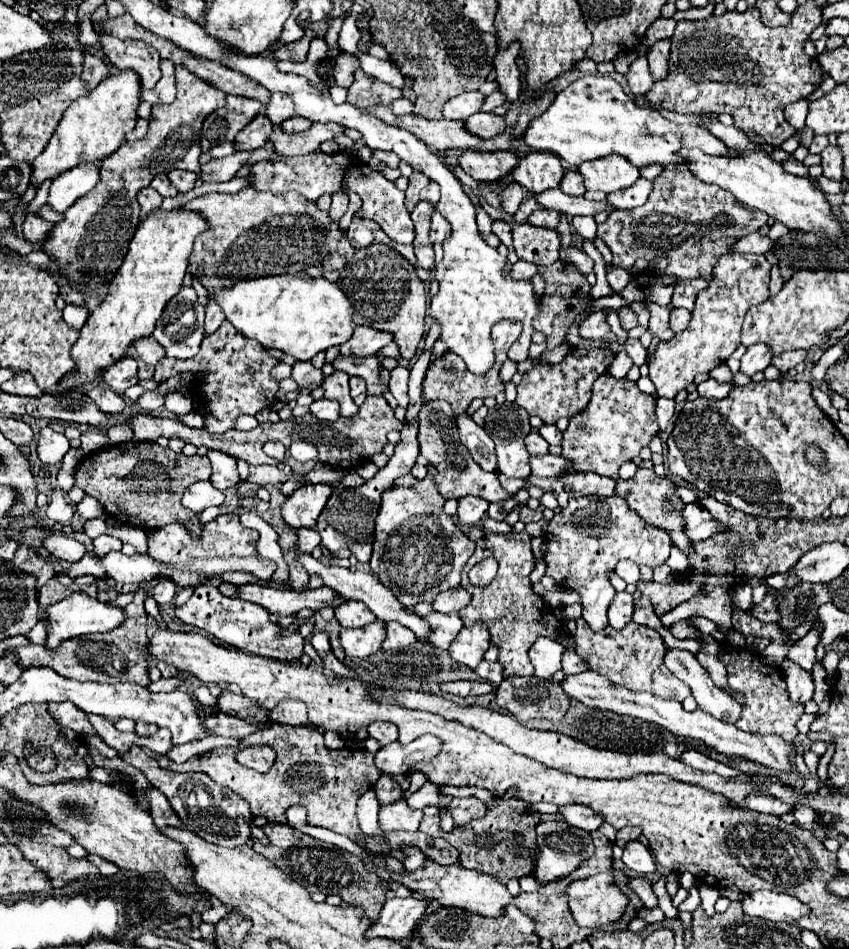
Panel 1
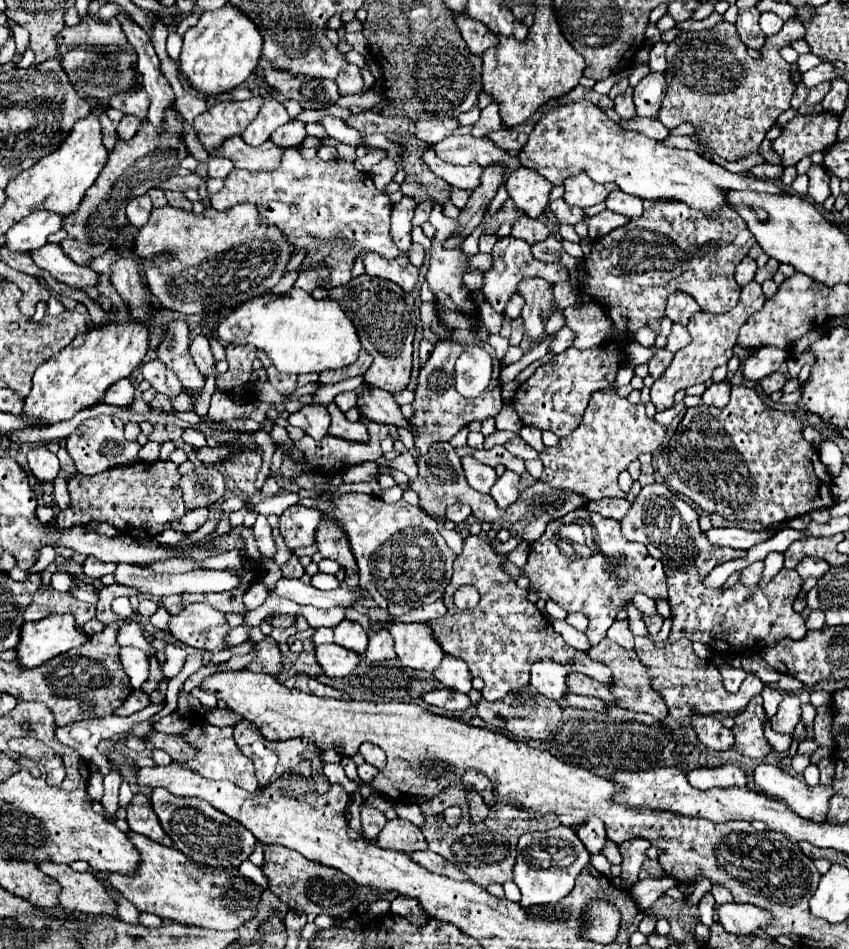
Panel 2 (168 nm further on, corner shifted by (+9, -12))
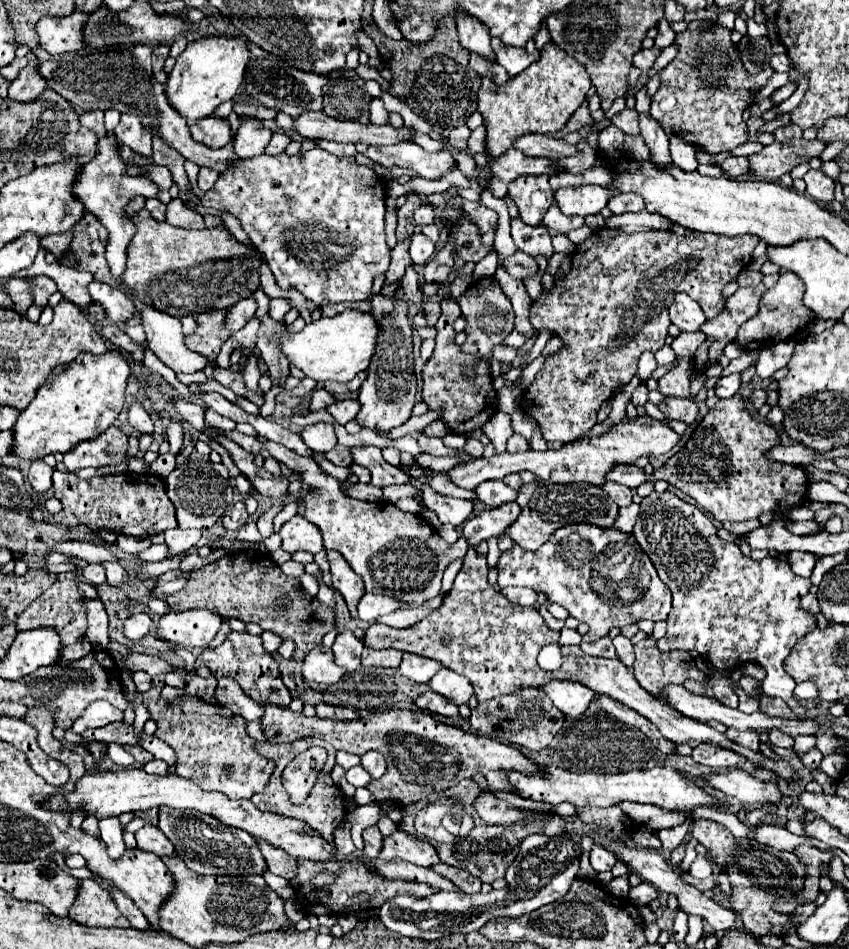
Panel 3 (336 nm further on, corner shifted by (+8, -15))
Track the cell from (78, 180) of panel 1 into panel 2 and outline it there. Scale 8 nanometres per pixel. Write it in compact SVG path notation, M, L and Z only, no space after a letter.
M38 209L18 221L8 233L6 233L6 247L12 251L28 253L32 249L38 249L46 243L48 235L56 233L62 227L62 215L52 213L48 209Z

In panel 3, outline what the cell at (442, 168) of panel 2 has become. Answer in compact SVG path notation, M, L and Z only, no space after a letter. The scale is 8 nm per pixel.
M399 142L391 146L369 146L363 152L369 160L391 168L391 166L401 166L401 168L411 168L419 176L427 180L437 180L451 168L455 168L455 158L449 152L427 152L421 146L413 142Z

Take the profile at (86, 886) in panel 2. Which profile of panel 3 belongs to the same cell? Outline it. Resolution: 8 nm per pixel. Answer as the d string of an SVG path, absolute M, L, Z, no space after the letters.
M81 880L81 890L71 906L69 918L85 926L129 928L127 918L115 908L115 902L93 880Z

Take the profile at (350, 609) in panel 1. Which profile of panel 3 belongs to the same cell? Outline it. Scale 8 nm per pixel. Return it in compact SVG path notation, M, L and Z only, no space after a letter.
M351 630L337 634L337 640L333 644L333 656L335 656L337 666L345 668L347 672L359 670L361 668L361 652L363 652L363 642Z

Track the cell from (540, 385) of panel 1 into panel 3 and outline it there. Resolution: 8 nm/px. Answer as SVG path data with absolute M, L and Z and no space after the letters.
M601 228L581 242L571 254L571 270L563 278L557 278L549 290L543 288L531 308L531 324L535 328L547 328L563 340L561 350L543 362L533 384L523 394L523 404L527 406L521 408L537 420L543 438L547 442L557 440L567 444L595 426L601 404L635 376L639 356L645 350L657 352L665 344L671 324L667 310L677 292L689 294L701 304L707 318L715 318L725 304L721 296L723 286L747 268L757 242L755 236L727 238L701 232L693 232L691 236L678 236L673 232L627 234L613 228Z

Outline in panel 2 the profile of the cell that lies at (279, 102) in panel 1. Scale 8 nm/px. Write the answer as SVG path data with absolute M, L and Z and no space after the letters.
M270 99L270 101L266 101L266 105L262 105L254 123L250 123L246 127L246 131L242 133L242 139L250 145L262 145L266 139L270 139L270 135L280 125L284 125L288 121L290 121L290 115L286 113L284 105L276 99Z

